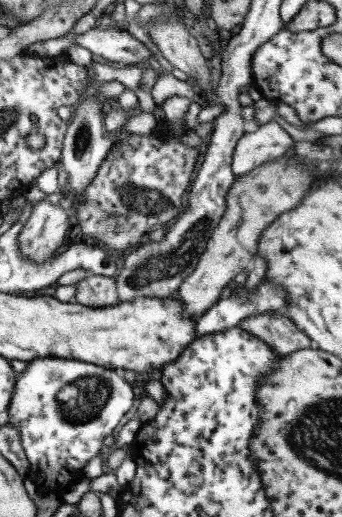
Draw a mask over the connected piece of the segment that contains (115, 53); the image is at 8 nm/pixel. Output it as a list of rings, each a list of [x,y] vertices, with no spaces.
[[[89,29],[73,37],[73,44],[88,49],[98,60],[123,63],[123,65],[137,65],[149,61],[153,54],[127,30]]]

